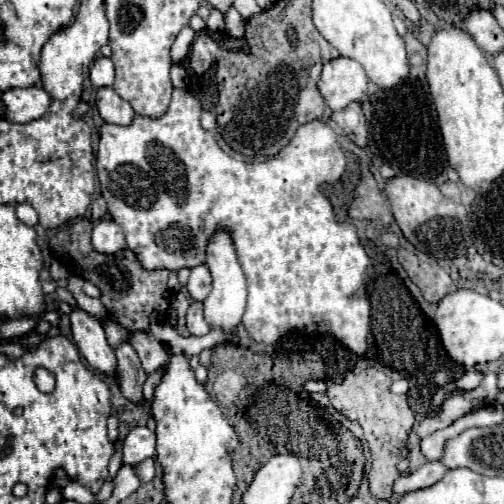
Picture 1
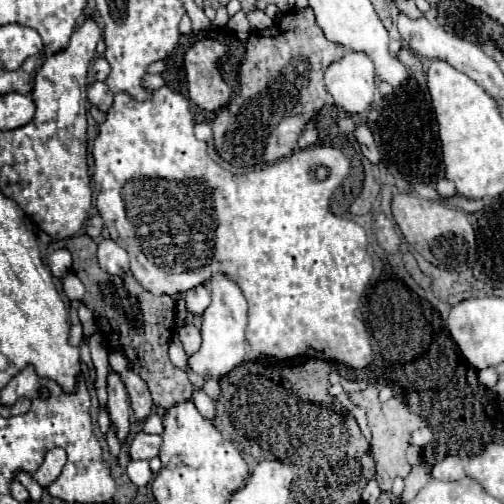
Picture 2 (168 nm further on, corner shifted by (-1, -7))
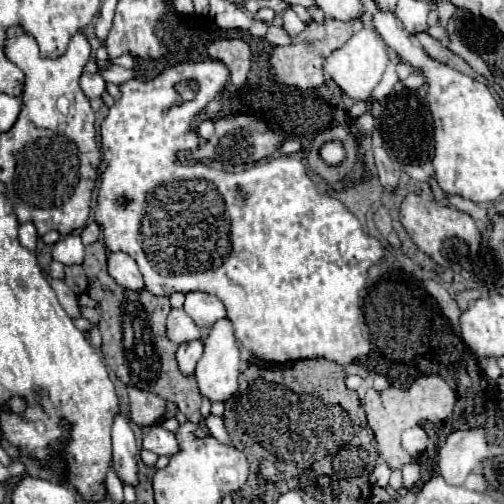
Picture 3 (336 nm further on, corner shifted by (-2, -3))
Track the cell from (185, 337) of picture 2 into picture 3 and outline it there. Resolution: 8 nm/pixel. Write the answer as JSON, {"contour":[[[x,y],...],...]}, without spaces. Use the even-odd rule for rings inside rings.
{"contour":[[[200,341],[182,343],[176,351],[176,361],[178,361],[178,369],[182,371],[182,375],[190,377],[194,373],[194,367],[200,357],[202,357],[202,343]]]}

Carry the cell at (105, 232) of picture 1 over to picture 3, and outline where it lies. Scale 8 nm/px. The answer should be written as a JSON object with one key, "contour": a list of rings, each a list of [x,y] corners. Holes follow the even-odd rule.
{"contour":[[[110,253],[108,273],[112,275],[112,279],[120,287],[124,287],[128,291],[142,291],[144,289],[142,273],[140,273],[136,261],[126,253]]]}

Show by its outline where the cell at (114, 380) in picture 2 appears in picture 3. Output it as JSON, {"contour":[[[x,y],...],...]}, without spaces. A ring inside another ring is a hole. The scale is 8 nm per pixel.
{"contour":[[[116,415],[112,425],[112,449],[114,449],[114,471],[124,485],[138,485],[138,447],[128,421]]]}

